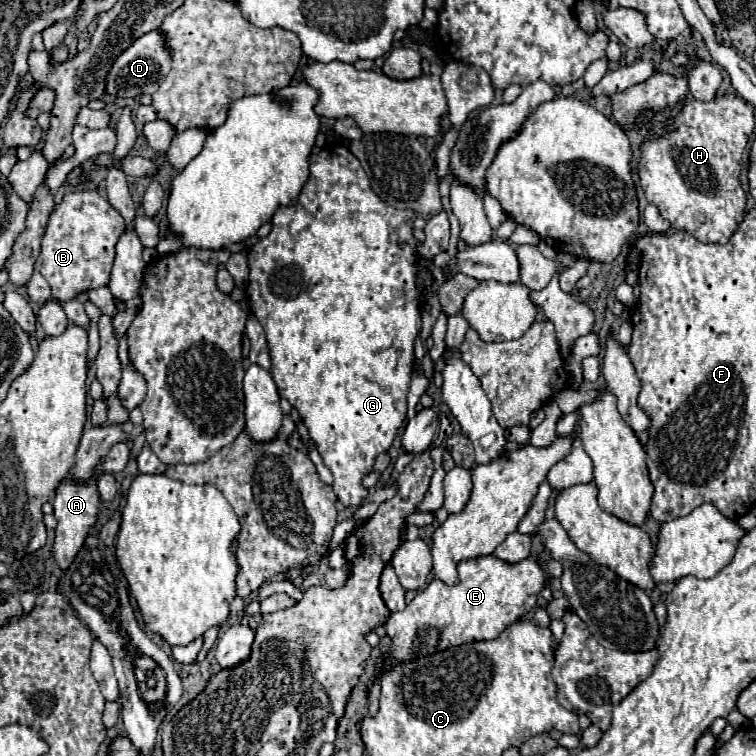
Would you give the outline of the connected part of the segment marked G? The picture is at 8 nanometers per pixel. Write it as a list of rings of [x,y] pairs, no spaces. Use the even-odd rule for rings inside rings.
[[[332,144],[322,148],[320,154],[310,156],[310,178],[302,188],[302,194],[298,198],[298,204],[288,206],[288,208],[278,208],[274,218],[272,218],[272,232],[256,242],[250,252],[248,252],[248,266],[250,266],[250,280],[248,280],[248,300],[250,300],[250,310],[262,324],[266,338],[268,338],[268,348],[272,356],[272,378],[278,386],[278,392],[282,398],[286,398],[298,412],[300,418],[304,420],[310,438],[314,440],[326,468],[334,474],[332,488],[338,496],[338,500],[344,506],[362,506],[368,488],[362,484],[362,478],[372,472],[372,466],[376,462],[376,456],[380,452],[386,452],[400,426],[406,422],[406,394],[408,394],[408,384],[410,384],[410,372],[414,364],[414,340],[420,334],[422,328],[422,314],[420,314],[420,288],[416,284],[418,276],[418,240],[414,238],[414,218],[416,214],[412,210],[396,210],[388,204],[384,204],[370,188],[368,176],[360,168],[360,162],[356,156],[342,144]]]

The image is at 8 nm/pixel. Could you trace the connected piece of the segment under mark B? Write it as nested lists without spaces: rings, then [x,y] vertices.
[[[74,190],[66,194],[50,214],[42,250],[36,260],[36,272],[46,278],[52,296],[70,300],[82,290],[106,286],[114,262],[114,244],[124,230],[126,224],[120,212],[116,212],[96,190]]]

